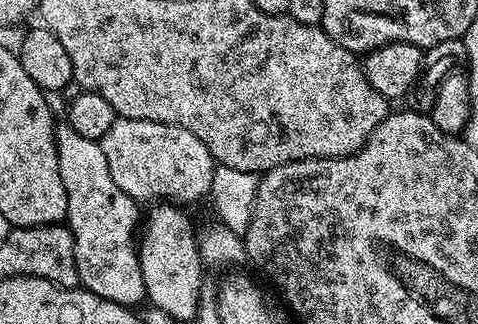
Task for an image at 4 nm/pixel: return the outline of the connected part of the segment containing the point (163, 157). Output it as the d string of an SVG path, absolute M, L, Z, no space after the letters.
M116 117L113 128L109 128L101 139L101 145L109 164L109 176L113 176L121 192L140 204L151 204L156 200L167 204L187 204L183 202L206 199L211 193L217 163L209 148L205 148L193 132L185 132L185 128Z

